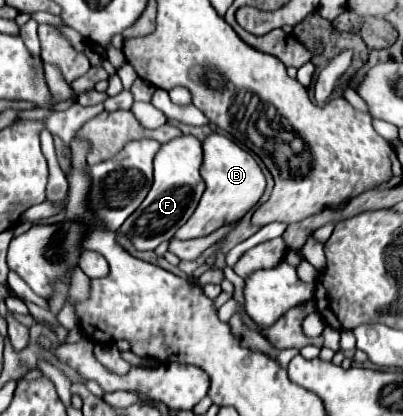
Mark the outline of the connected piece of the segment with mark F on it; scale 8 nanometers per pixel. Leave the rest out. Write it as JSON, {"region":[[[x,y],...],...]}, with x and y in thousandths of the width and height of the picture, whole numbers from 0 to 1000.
{"region":[[[444,327],[409,341],[385,375],[385,433],[360,486],[340,510],[295,548],[340,601],[385,601],[400,582],[424,577],[439,548],[469,529],[489,486],[509,457],[509,438],[494,418],[504,389],[504,356],[484,327]]]}

